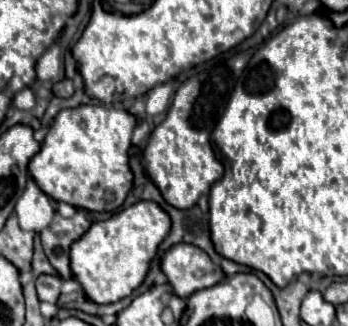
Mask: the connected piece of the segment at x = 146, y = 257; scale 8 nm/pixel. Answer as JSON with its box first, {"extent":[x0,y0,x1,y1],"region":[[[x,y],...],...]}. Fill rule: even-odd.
{"extent":[71,200,171,304],"region":[[[151,200],[135,202],[133,206],[113,214],[109,220],[95,222],[87,234],[83,234],[71,246],[71,270],[81,282],[89,300],[97,304],[111,304],[129,296],[147,276],[151,260],[157,254],[159,244],[171,232],[169,214]]]}

